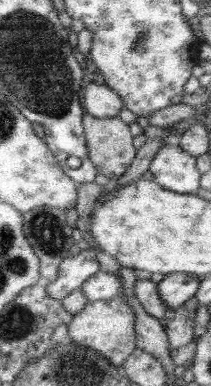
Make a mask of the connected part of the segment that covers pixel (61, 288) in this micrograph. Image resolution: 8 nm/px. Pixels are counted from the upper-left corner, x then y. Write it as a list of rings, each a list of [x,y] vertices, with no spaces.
[[[81,250],[61,263],[58,277],[51,284],[46,283],[48,294],[55,300],[64,300],[66,295],[81,288],[84,282],[99,273],[100,268],[101,263],[94,250]]]

